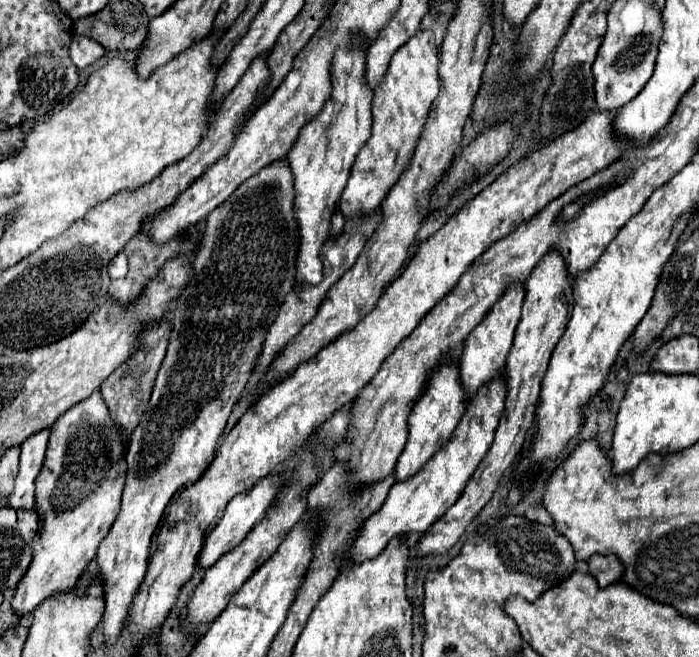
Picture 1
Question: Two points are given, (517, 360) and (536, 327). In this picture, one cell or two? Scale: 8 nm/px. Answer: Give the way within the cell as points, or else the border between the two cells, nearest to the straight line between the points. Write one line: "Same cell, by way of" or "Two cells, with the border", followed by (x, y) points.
Same cell, by way of (520, 357)

